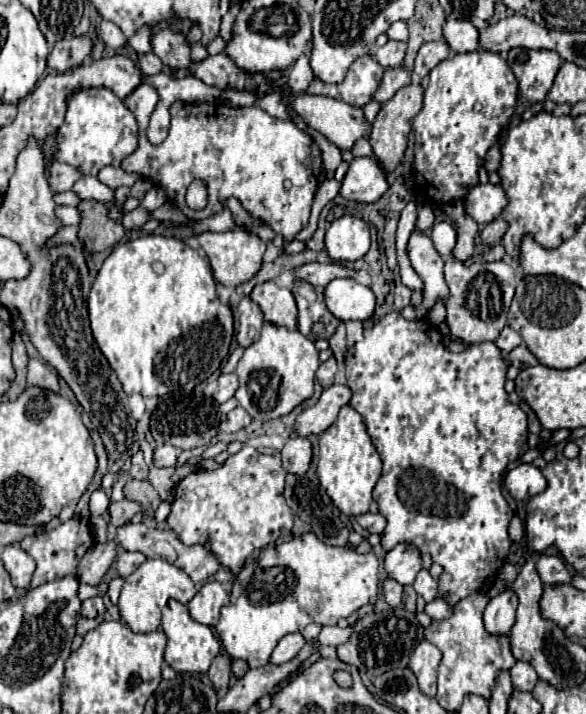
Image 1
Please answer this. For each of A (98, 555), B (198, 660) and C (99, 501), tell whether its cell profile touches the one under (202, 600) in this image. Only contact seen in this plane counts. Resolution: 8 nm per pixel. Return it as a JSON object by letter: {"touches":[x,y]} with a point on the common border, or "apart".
{"A":"apart","B":{"touches":[197,621]},"C":"apart"}

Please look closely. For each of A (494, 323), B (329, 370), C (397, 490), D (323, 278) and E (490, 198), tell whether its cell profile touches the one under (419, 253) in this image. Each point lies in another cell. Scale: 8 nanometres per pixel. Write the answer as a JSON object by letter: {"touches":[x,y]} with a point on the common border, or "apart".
{"A":{"touches":[445,280]},"B":"apart","C":{"touches":[410,319]},"D":"apart","E":"apart"}

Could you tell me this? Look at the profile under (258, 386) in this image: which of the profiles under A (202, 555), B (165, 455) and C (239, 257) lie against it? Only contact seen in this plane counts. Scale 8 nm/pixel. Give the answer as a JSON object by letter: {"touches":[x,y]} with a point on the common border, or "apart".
{"A":"apart","B":"apart","C":"apart"}

